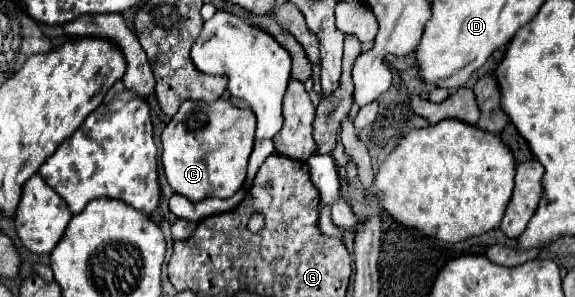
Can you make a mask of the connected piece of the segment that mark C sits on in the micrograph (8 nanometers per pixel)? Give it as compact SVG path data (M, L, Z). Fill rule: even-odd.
M225 99L213 103L193 101L183 119L175 119L163 129L163 169L175 193L189 201L203 201L207 197L227 199L243 185L247 161L253 151L257 117L249 109L237 109Z

